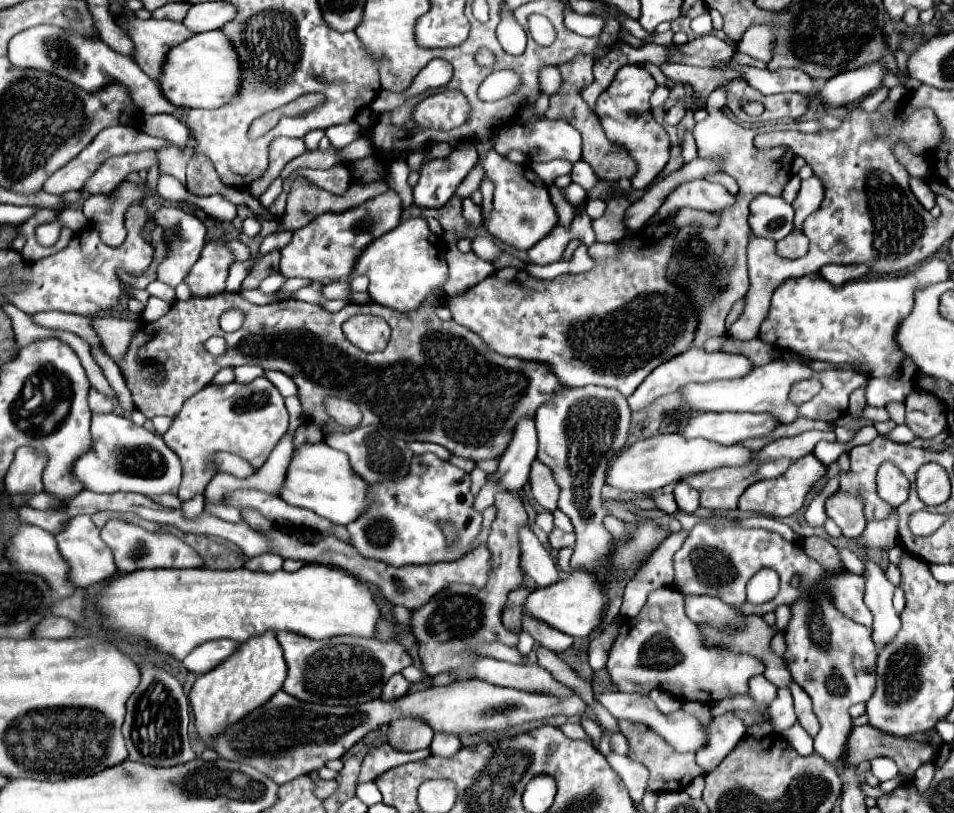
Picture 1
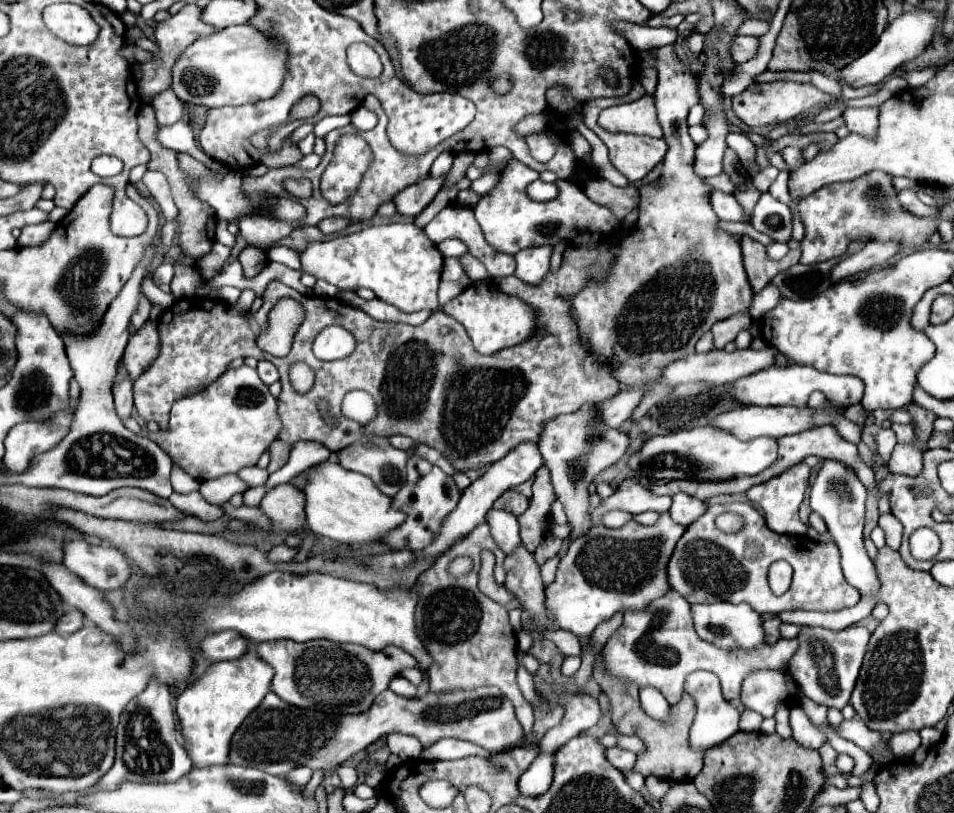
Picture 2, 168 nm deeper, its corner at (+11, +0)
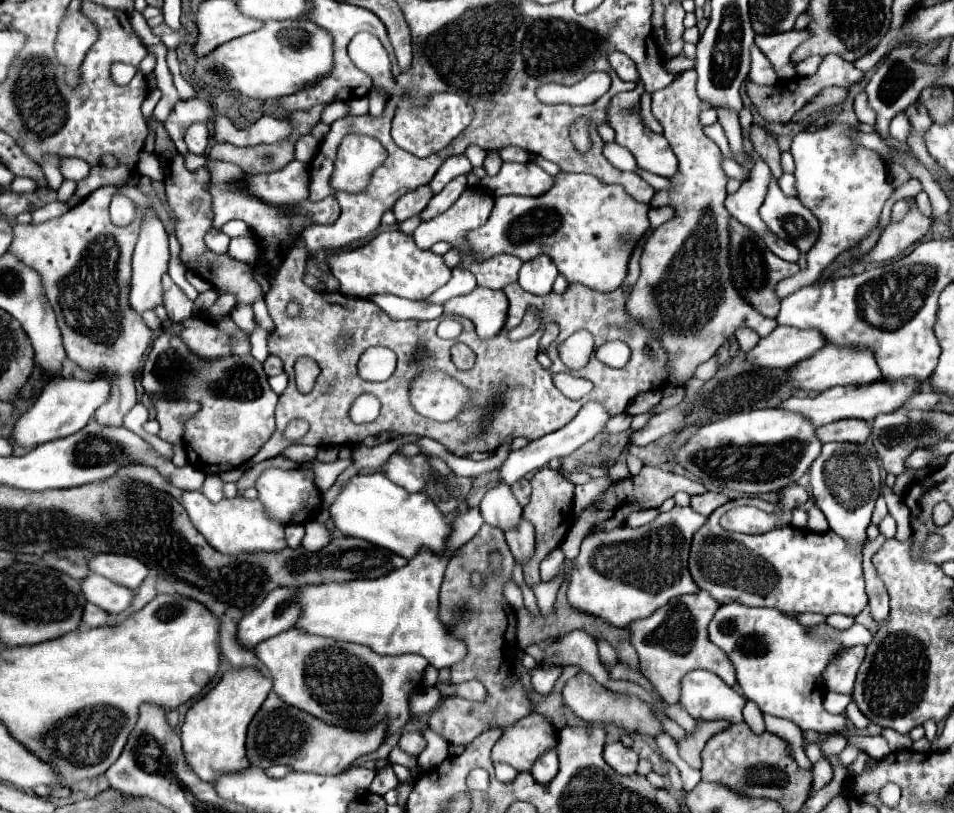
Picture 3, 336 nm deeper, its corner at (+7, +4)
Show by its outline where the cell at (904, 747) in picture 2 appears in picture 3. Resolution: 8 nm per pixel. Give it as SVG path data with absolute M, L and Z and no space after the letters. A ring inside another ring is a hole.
M885 728L885 730L883 730L883 736L887 738L891 752L903 752L903 750L911 750L913 740L911 740L911 736L909 736L909 734L899 734L899 732L895 732L895 730Z

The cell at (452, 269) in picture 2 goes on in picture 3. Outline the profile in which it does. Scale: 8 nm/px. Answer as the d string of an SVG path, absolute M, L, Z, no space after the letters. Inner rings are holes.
M453 268L453 274L451 274L451 280L441 288L437 290L433 296L429 296L429 300L425 300L427 304L443 304L447 302L449 298L453 296L463 296L467 292L471 292L475 288L475 278L469 270L463 270L463 268Z

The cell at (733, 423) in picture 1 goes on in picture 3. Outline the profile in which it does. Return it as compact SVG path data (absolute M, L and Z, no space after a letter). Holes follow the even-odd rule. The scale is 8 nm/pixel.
M879 380L879 382L873 382L869 386L859 386L859 388L857 386L835 386L835 388L829 388L821 394L817 394L815 398L791 396L785 402L781 402L781 410L805 416L815 428L821 428L821 426L837 422L837 420L847 420L847 418L859 418L859 420L865 420L865 422L873 422L879 414L895 412L897 408L901 408L903 402L907 398L911 398L917 390L919 390L919 384L909 382L909 380L907 382Z

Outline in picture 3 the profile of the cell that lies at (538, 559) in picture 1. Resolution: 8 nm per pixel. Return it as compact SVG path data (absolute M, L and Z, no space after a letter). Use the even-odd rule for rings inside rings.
M501 482L497 488L489 490L483 496L479 510L481 510L483 520L489 526L495 526L503 532L517 528L519 522L521 522L521 514L523 514L523 508L513 498L509 484L505 484L505 482Z

